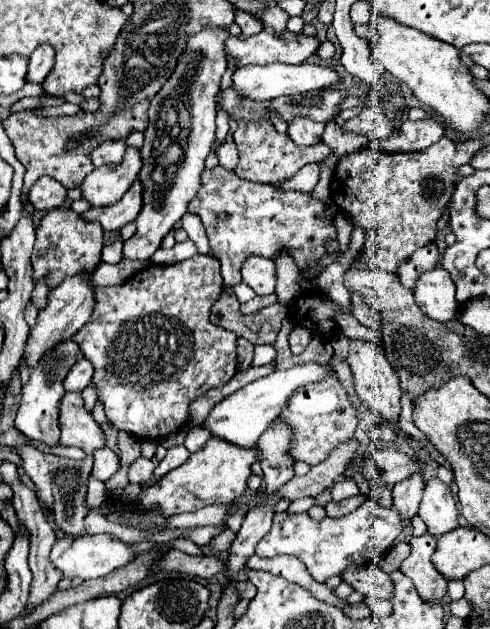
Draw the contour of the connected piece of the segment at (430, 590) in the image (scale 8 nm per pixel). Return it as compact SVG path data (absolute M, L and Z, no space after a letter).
M433 535L413 537L409 541L411 555L401 563L401 571L413 581L419 597L423 601L443 601L447 595L447 581L437 573L431 557L435 553L437 541Z

